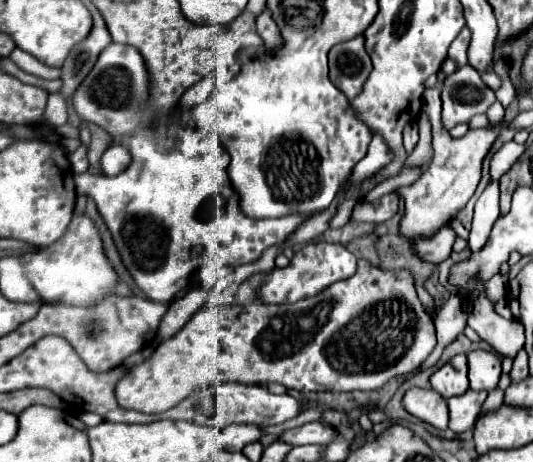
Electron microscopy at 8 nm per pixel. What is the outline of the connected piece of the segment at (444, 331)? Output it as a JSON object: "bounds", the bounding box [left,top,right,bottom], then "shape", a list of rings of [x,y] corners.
{"bounds":[415,296,467,372],"shape":[[[453,296],[437,314],[435,320],[435,328],[437,328],[437,348],[433,350],[433,354],[419,366],[415,372],[427,370],[431,366],[435,366],[445,350],[447,344],[451,344],[457,334],[461,334],[467,326],[467,300],[461,296]]]}

